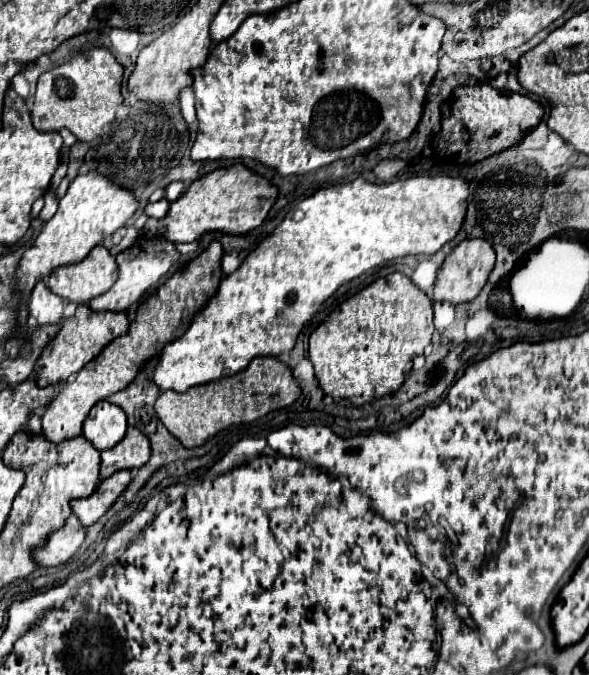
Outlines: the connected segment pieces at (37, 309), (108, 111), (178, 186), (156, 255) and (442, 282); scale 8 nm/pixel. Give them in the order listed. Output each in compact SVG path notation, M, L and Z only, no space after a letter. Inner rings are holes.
M45 278L33 286L27 308L37 324L57 324L63 318L63 298L57 298L57 294L49 290Z
M89 48L69 62L55 66L39 76L35 104L31 110L33 126L41 132L69 128L77 140L89 142L97 138L107 122L115 120L115 110L123 104L121 94L123 66L107 48Z
M172 182L165 189L165 198L171 202L175 201L183 192L185 192L186 188L187 185L184 182Z
M139 236L137 242L131 248L127 248L125 252L117 254L115 260L119 266L117 282L105 294L99 294L97 298L93 298L93 302L87 304L95 312L103 312L103 310L123 312L123 310L127 310L133 302L137 302L151 286L155 286L169 272L169 268L179 260L179 252L175 250L175 244L169 240L163 240L163 238L147 240L145 236Z
M465 238L465 240L461 240L453 248L453 252L445 258L441 270L437 272L433 300L447 300L451 304L471 302L481 292L481 288L485 286L493 266L495 266L495 250L487 240L481 240L481 238L471 238L471 240Z

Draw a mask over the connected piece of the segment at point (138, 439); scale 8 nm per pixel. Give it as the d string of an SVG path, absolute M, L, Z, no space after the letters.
M127 428L125 438L117 446L101 452L101 480L109 478L109 474L115 474L117 470L141 468L149 456L149 440L137 428Z

